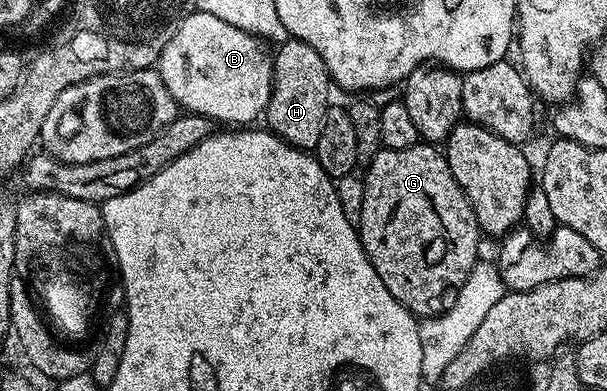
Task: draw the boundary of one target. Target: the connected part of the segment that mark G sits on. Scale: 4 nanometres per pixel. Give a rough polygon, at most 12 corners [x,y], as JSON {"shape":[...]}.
{"shape":[[382,147],[357,226],[380,284],[440,315],[480,259],[446,155]]}

